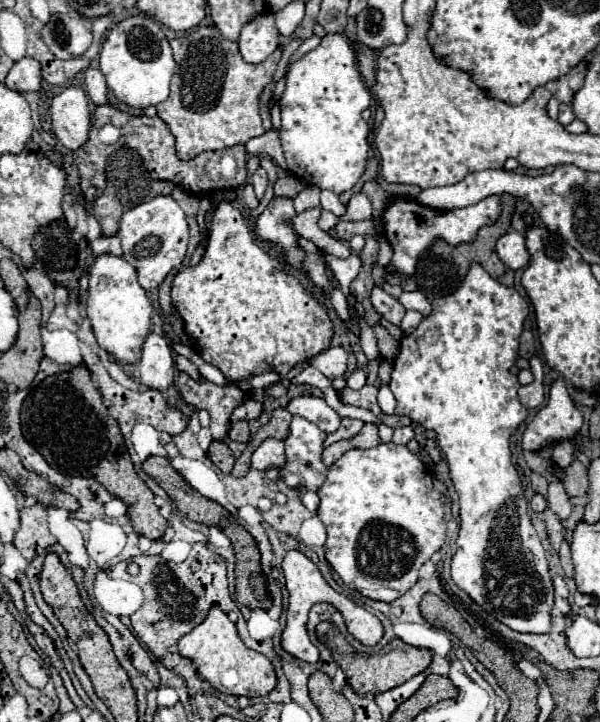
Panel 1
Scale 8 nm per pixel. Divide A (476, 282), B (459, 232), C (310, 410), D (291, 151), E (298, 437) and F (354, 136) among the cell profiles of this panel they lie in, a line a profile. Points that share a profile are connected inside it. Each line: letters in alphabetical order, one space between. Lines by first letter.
A
B
C
D F
E

